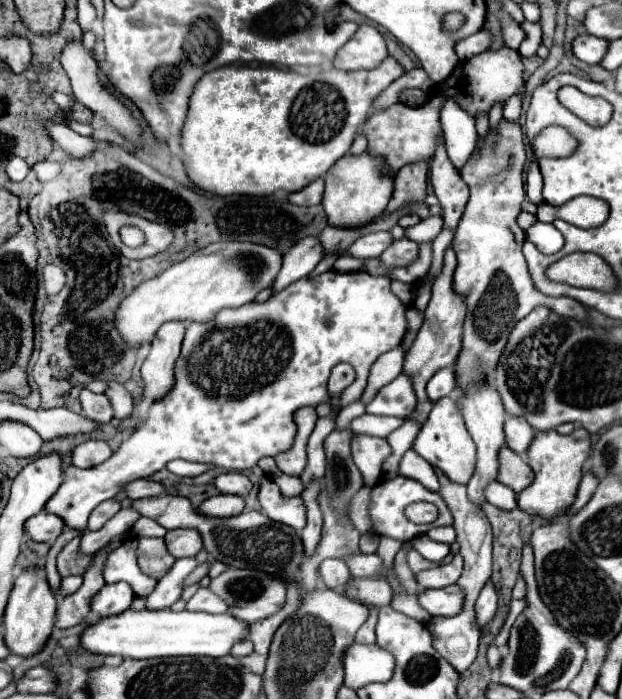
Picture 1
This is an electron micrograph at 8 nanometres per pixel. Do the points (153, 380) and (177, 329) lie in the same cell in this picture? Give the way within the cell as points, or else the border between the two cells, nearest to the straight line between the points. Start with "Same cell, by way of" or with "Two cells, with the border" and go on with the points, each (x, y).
Same cell, by way of (163, 355)

